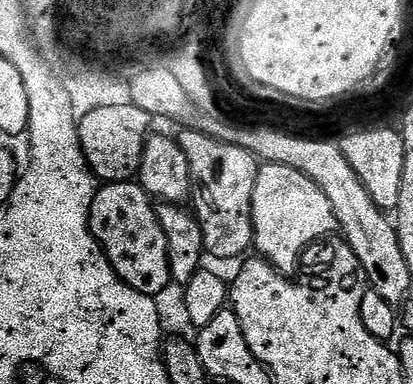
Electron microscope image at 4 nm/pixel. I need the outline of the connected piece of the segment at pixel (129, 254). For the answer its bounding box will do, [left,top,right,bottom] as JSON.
[88,181,173,296]

